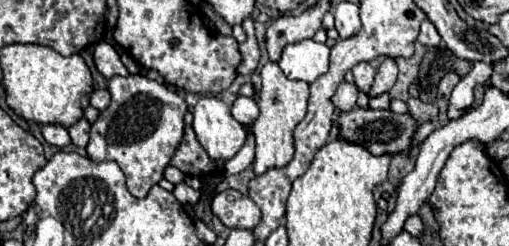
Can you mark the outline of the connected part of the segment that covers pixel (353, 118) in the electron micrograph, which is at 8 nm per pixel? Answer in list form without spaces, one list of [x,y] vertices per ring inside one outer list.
[[[356,108],[352,112],[340,112],[336,116],[336,124],[338,124],[338,138],[358,144],[362,148],[366,148],[370,154],[374,156],[382,156],[382,154],[398,154],[398,152],[406,152],[410,148],[410,140],[412,134],[416,132],[416,122],[410,114],[394,114],[390,110],[362,110]]]

